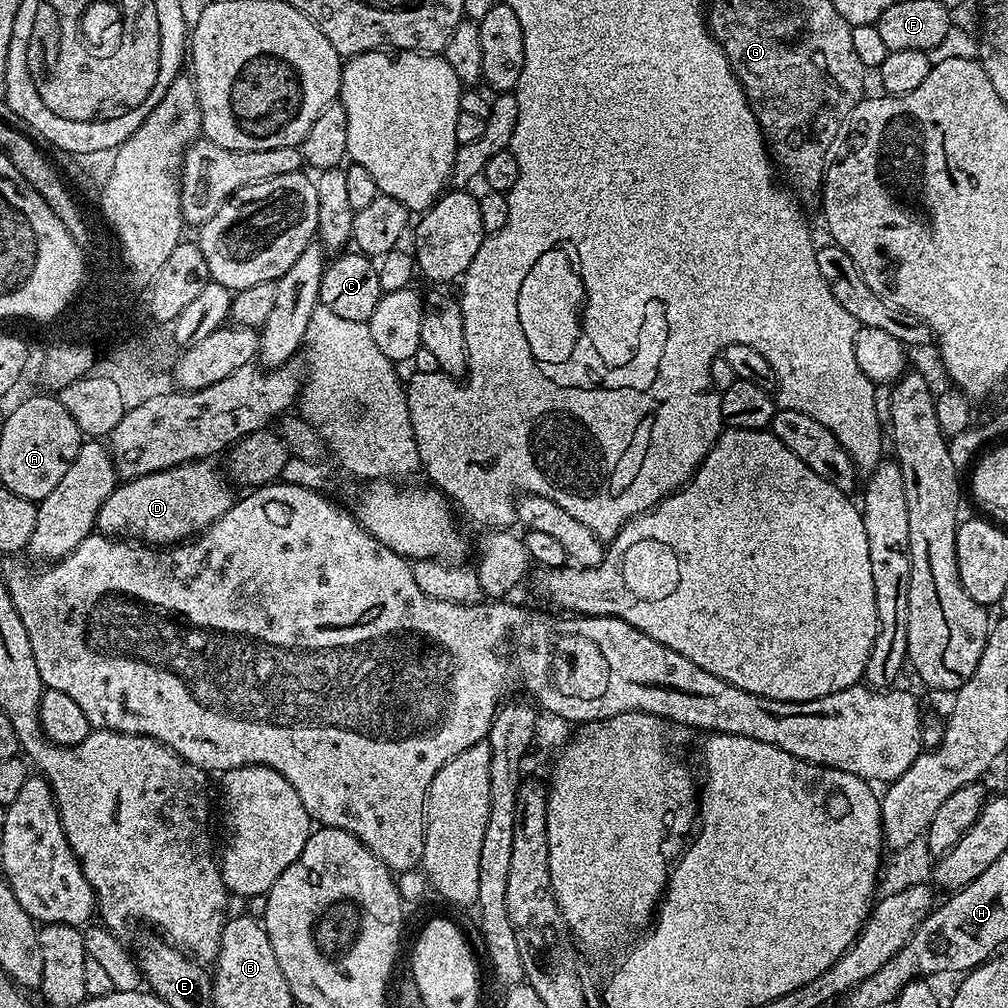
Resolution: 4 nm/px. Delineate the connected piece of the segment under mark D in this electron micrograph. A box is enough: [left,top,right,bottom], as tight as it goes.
[96,462,234,546]

